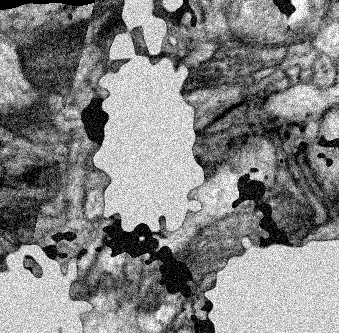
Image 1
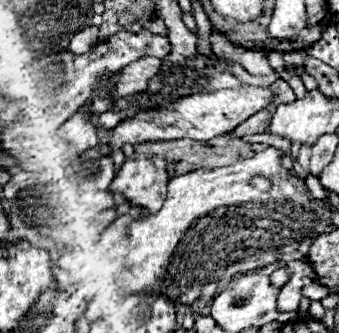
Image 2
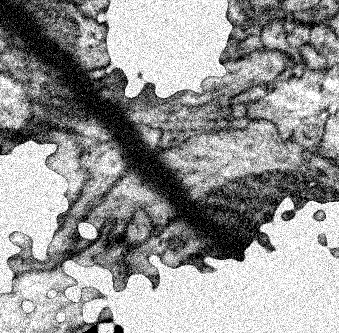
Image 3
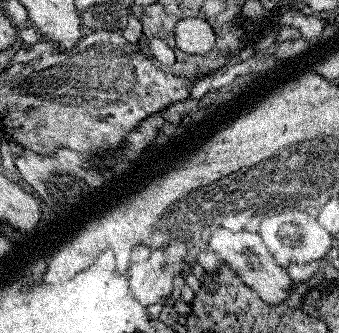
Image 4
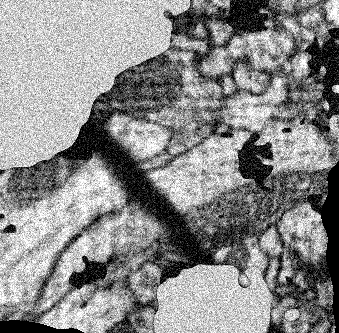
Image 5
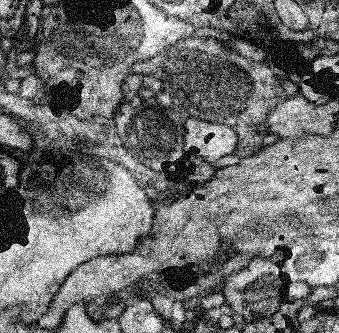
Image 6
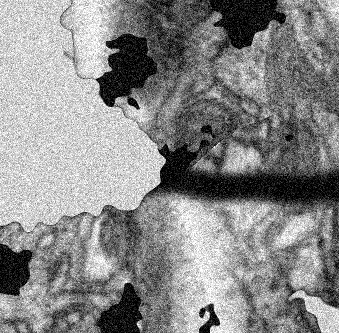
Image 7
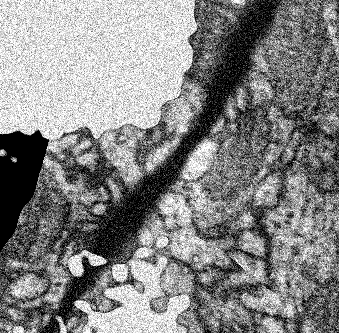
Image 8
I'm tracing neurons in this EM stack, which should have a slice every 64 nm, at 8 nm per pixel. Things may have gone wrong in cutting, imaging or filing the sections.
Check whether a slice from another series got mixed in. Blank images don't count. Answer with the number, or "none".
none

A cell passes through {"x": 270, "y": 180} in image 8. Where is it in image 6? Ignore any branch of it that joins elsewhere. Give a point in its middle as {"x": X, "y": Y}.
{"x": 256, "y": 54}

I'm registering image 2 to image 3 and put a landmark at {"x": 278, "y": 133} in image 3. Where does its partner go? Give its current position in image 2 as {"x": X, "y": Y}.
{"x": 290, "y": 160}

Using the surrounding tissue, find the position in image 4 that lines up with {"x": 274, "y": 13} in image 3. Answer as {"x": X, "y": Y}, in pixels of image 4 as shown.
{"x": 332, "y": 9}

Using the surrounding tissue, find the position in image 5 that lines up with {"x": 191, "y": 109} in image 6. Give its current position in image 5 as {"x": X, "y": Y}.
{"x": 115, "y": 103}

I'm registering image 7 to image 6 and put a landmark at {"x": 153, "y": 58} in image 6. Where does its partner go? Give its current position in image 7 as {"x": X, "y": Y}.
{"x": 310, "y": 120}

